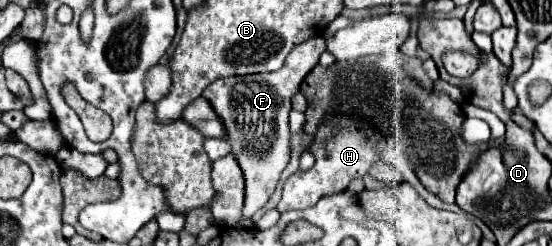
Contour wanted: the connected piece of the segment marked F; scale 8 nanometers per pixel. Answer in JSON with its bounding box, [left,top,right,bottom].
[202,36,326,228]

